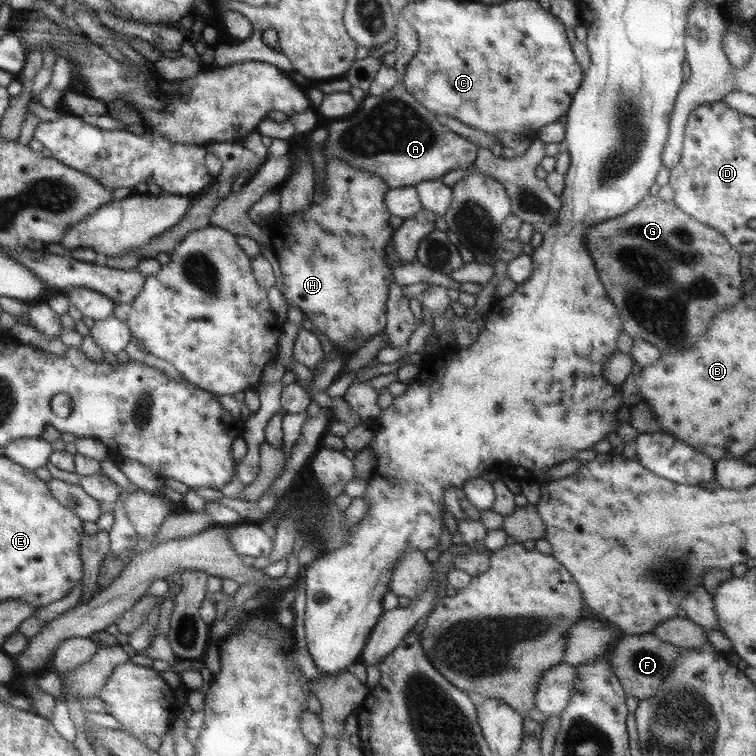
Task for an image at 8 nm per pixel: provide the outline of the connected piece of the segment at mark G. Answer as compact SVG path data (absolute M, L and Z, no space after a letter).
M648 196L632 208L632 210L626 212L626 214L589 226L585 232L584 246L588 248L588 254L594 260L594 266L598 269L600 280L603 282L608 296L618 307L624 327L623 332L632 336L633 339L640 338L648 341L650 344L655 344L656 348L659 348L661 352L682 352L685 348L694 346L695 342L709 329L713 316L720 314L728 306L732 307L743 296L744 280L740 273L740 253L732 248L721 232L718 232L715 228L710 228L707 224L694 220L689 214L680 210L674 201L664 202L657 197Z

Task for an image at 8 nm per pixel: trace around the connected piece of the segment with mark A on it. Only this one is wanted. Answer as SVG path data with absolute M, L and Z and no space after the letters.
M402 11L396 18L397 21L397 47L395 55L395 69L399 74L399 81L382 97L375 97L367 94L360 102L358 111L354 111L347 118L338 119L328 126L328 138L323 142L322 155L326 161L343 161L346 165L358 169L364 173L372 173L384 180L390 189L401 187L417 187L420 182L426 180L442 179L452 170L470 168L476 161L478 155L478 146L470 142L467 138L459 136L452 132L436 115L432 115L430 110L420 104L403 85L403 76L406 72L407 64L419 49L419 40L417 32L411 27L411 24L405 20Z

